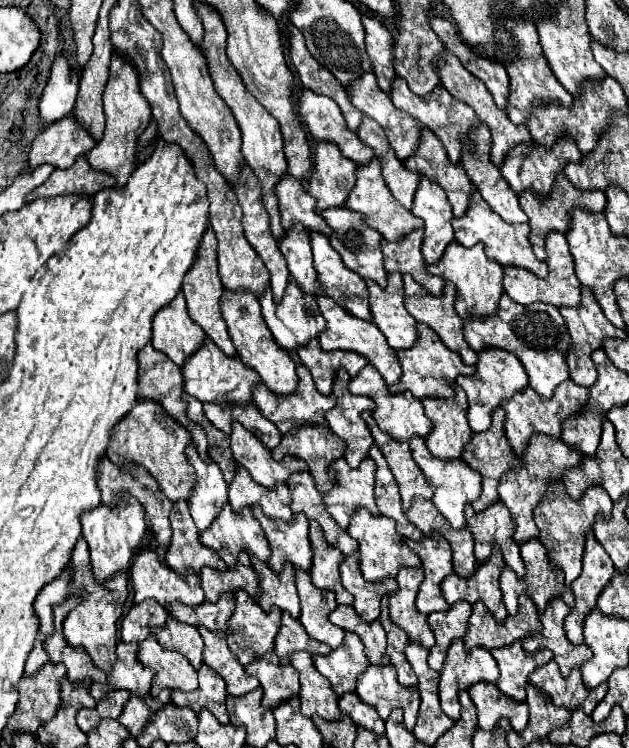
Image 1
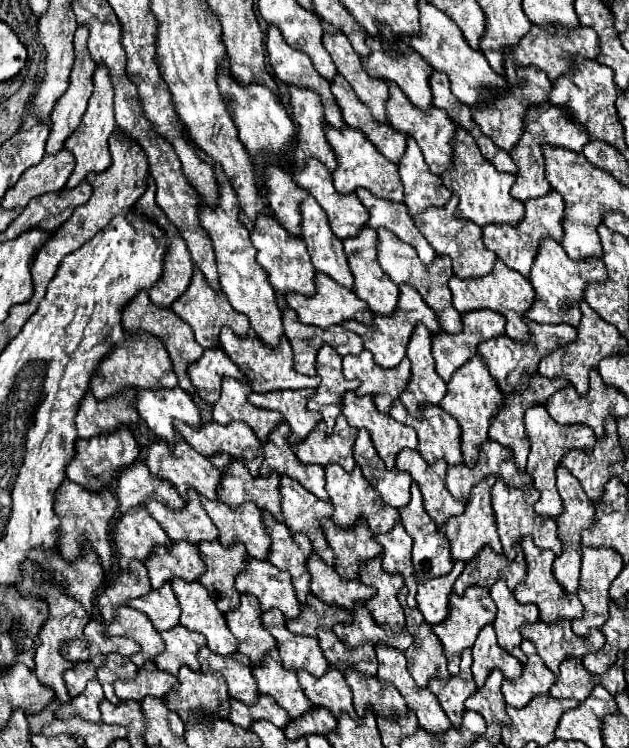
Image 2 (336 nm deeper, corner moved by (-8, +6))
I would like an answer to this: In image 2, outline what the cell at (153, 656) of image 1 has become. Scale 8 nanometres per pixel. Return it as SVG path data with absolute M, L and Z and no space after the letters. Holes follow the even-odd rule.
M130 606L116 608L114 620L106 622L104 632L110 636L130 638L140 646L140 652L130 656L136 666L142 666L146 660L154 660L154 656L160 654L160 650L164 648L164 642L152 622L142 612Z

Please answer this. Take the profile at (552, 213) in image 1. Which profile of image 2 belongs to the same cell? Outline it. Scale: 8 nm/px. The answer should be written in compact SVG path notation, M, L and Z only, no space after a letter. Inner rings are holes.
M542 102L538 106L528 106L528 114L524 116L524 134L520 136L516 146L510 150L510 156L518 166L516 182L514 182L512 190L510 190L510 194L524 202L528 198L544 196L544 194L548 194L552 190L552 186L548 184L548 180L544 176L542 144L552 144L552 146L560 146L560 148L580 152L588 140L590 138L588 138L588 132L584 130L584 126L580 126L572 118L572 114L568 114L568 110L564 106L552 106L550 102Z

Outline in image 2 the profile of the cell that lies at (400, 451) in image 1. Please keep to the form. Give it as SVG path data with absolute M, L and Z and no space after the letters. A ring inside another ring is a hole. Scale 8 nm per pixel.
M344 392L342 396L342 414L346 416L350 426L366 428L370 432L372 444L378 456L384 460L386 468L396 466L396 454L402 448L416 448L418 438L412 426L396 422L392 416L376 410L372 398L356 396L352 392Z

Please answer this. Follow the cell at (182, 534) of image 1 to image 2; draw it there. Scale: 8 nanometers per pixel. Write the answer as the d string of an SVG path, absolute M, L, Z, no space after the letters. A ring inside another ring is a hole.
M134 462L120 472L116 492L120 514L126 514L130 506L144 504L148 498L164 502L170 508L184 506L184 500L180 498L176 488L170 482L154 476L142 462Z

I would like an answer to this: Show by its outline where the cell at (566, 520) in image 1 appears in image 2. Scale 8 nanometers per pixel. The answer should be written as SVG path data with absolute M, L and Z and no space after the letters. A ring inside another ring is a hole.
M536 404L530 410L526 410L524 422L526 422L528 438L530 438L530 454L528 454L528 466L526 466L526 470L532 476L534 488L540 492L540 498L534 504L534 510L540 516L558 518L560 516L560 510L562 510L562 498L556 492L556 466L560 464L564 452L568 452L570 448L592 450L592 446L596 444L596 436L592 434L592 428L588 428L584 424L558 424L546 412L546 406L544 404Z

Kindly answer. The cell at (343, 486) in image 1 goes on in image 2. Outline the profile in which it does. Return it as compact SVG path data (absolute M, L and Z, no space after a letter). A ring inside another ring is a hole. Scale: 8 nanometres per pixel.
M340 414L336 418L336 426L330 436L326 434L324 422L320 422L300 444L292 446L292 452L304 464L326 466L330 462L336 462L344 470L352 470L356 466L352 458L354 440L356 440L356 428L352 428Z

